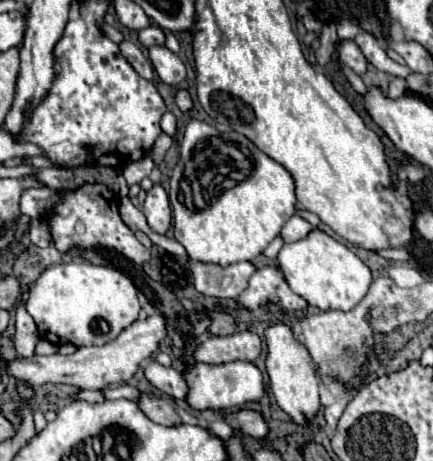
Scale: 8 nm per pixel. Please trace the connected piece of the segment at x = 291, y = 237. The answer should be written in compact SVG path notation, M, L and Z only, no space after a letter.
M294 214L288 220L288 224L284 224L284 228L280 230L280 236L284 242L296 242L296 240L302 240L310 230L312 230L312 224L308 224L302 216Z

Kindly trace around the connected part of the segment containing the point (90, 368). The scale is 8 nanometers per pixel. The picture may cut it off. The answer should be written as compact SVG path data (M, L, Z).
M152 316L146 320L136 320L132 326L128 326L120 336L104 346L98 348L78 348L70 356L62 354L52 354L52 356L32 356L32 358L22 358L18 356L16 360L8 360L4 364L6 374L16 378L18 382L24 382L32 388L42 386L42 384L72 384L82 390L102 390L106 384L122 384L128 382L136 368L152 356L154 350L158 350L158 342L166 336L166 318L164 316Z

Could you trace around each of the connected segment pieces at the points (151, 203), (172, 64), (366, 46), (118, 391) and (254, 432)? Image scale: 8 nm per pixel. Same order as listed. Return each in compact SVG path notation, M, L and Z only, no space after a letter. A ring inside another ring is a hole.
M154 184L154 188L148 190L142 212L144 212L146 222L152 232L156 232L160 236L164 236L168 232L170 220L172 220L172 210L170 210L168 194L160 184Z
M152 46L152 48L148 48L148 56L150 56L150 62L156 68L158 76L166 84L178 86L186 78L186 68L184 68L182 60L174 52L170 52L168 48Z
M360 32L360 34L354 38L354 42L360 44L360 48L362 48L364 56L368 58L368 62L374 64L374 66L378 66L378 70L384 70L384 72L390 72L390 74L396 74L396 76L402 74L402 68L398 68L394 62L390 64L384 48L376 42L376 38L374 38L372 34ZM396 68L398 68L398 70L396 70Z
M122 384L122 386L112 388L112 390L102 390L102 394L104 394L108 400L126 398L126 400L132 400L132 402L140 402L140 396L142 396L144 392L142 392L142 390L138 390L138 388L134 388L134 386Z
M244 410L244 412L238 412L234 416L230 416L226 420L236 432L244 434L244 436L254 436L254 438L266 438L270 428L268 424L262 420L262 416L258 412L250 412L250 410Z

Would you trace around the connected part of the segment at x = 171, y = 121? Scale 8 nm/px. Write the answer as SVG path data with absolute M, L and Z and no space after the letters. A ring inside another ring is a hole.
M166 112L161 118L160 127L162 132L173 137L177 131L177 120L170 114L170 112Z

